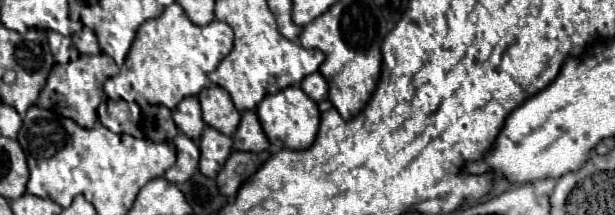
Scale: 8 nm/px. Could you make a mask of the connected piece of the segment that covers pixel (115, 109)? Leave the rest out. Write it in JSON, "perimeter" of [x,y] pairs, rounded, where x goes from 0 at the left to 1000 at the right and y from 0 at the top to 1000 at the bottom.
{"perimeter":[[[172,465],[159,498],[164,572],[190,623],[210,623],[221,642],[233,642],[234,619],[226,614],[231,563],[229,507],[223,479],[208,479],[203,465]]]}

